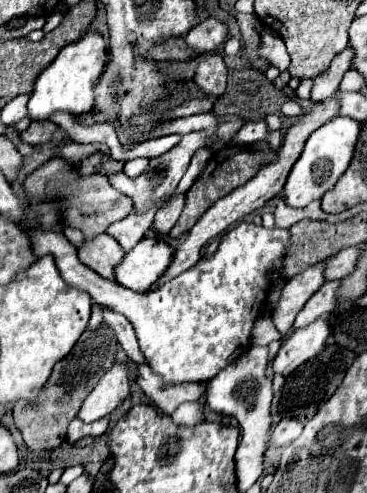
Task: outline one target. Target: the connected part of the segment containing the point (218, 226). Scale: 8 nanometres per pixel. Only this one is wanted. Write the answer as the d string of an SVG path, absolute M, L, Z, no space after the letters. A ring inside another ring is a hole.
M336 99L320 101L320 103L318 103L318 105L316 105L316 107L314 107L300 123L296 123L294 127L290 127L288 133L284 135L284 143L282 143L282 147L280 147L280 151L278 151L278 159L276 159L274 163L270 163L270 167L266 165L264 171L258 171L258 175L256 175L254 179L250 179L250 183L246 183L246 185L234 189L230 195L218 199L218 201L216 201L216 203L214 203L214 205L198 219L198 223L190 229L188 237L176 247L176 251L174 251L174 255L172 255L172 261L170 261L168 269L166 269L166 271L162 273L162 277L150 287L150 291L154 291L158 285L162 285L162 283L174 279L174 277L180 275L182 271L186 271L186 269L190 269L192 265L196 265L198 259L200 259L200 249L208 243L208 239L212 239L212 237L224 233L228 227L232 227L234 223L238 223L244 215L248 215L248 213L260 209L268 199L276 197L276 195L282 191L282 187L284 187L284 183L286 183L286 179L288 179L288 173L290 173L290 169L294 167L296 159L300 157L302 147L304 147L306 139L310 137L310 133L312 133L314 129L318 129L320 125L324 125L328 119L336 117L336 115L338 115L336 111L338 111L338 101L336 101Z

